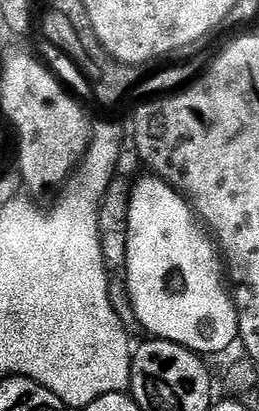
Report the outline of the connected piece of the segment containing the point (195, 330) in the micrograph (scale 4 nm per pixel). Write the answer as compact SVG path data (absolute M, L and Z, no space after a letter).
M146 178L134 180L128 199L125 276L127 275L127 295L131 298L131 311L135 314L136 321L148 331L148 336L181 345L200 357L219 355L222 351L229 350L234 343L236 346L239 339L239 318L235 312L235 300L229 294L229 287L225 282L220 252L186 199L162 179Z

